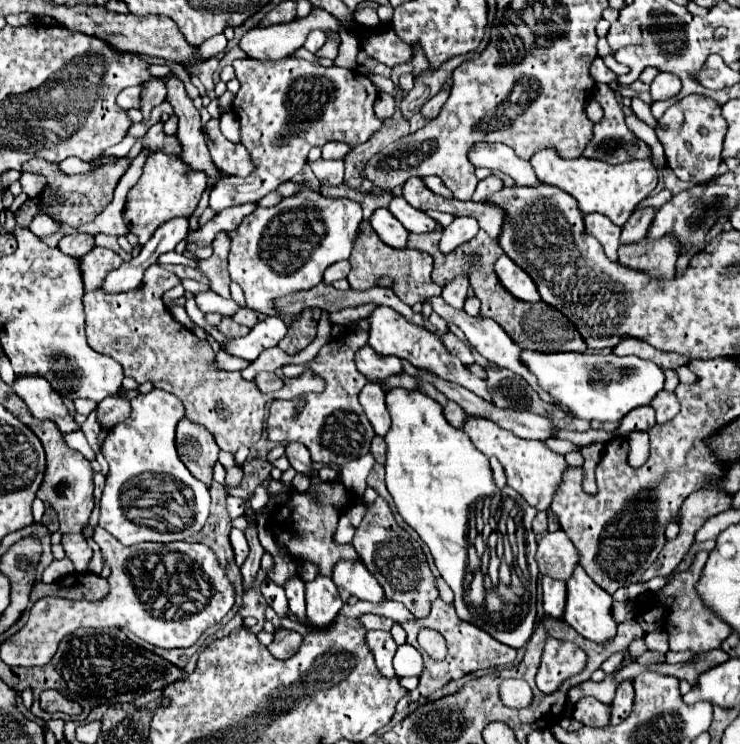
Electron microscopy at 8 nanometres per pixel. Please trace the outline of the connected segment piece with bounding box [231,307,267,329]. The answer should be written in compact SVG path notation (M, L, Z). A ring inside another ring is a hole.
M239 309L233 317L231 317L235 323L239 323L239 325L245 325L245 327L253 327L253 325L257 325L259 321L263 321L263 319L267 319L265 315L261 315L261 313L257 313L257 311L253 311L253 309Z

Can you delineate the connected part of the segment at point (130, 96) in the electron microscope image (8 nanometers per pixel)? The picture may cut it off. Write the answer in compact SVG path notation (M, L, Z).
M141 85L123 89L123 91L117 95L117 103L119 103L123 109L139 109L139 103L141 103Z

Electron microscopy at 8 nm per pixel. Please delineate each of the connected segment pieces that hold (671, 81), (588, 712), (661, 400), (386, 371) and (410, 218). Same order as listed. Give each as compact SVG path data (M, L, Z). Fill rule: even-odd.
M659 73L650 84L650 94L653 101L661 101L675 97L681 89L680 79L671 73Z
M583 697L575 705L573 719L587 727L605 727L605 725L609 725L609 705L599 703L593 697Z
M661 391L653 399L651 407L657 411L657 423L667 423L679 413L679 401L677 401L675 393L669 393L669 391Z
M365 345L361 351L357 351L355 363L357 363L359 373L363 373L369 383L381 383L383 379L387 379L391 375L403 373L403 365L397 357L381 357L369 345Z
M397 195L397 197L391 199L389 211L393 213L395 219L399 219L403 223L403 227L409 233L429 233L433 229L441 229L441 227L437 227L437 221L433 221L433 219L427 217L427 213L423 213L419 209L413 209L411 205L407 205L401 195Z

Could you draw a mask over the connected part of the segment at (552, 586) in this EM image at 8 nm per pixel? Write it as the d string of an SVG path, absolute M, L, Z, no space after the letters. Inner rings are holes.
M543 577L543 611L551 617L563 617L565 611L565 581Z

